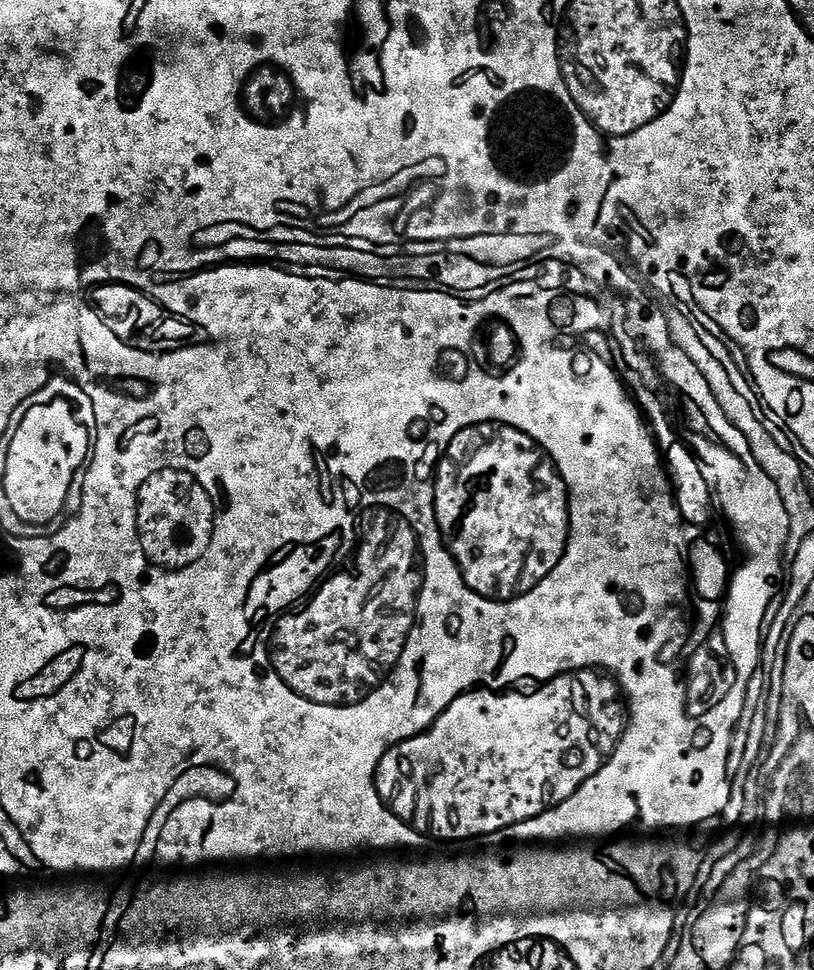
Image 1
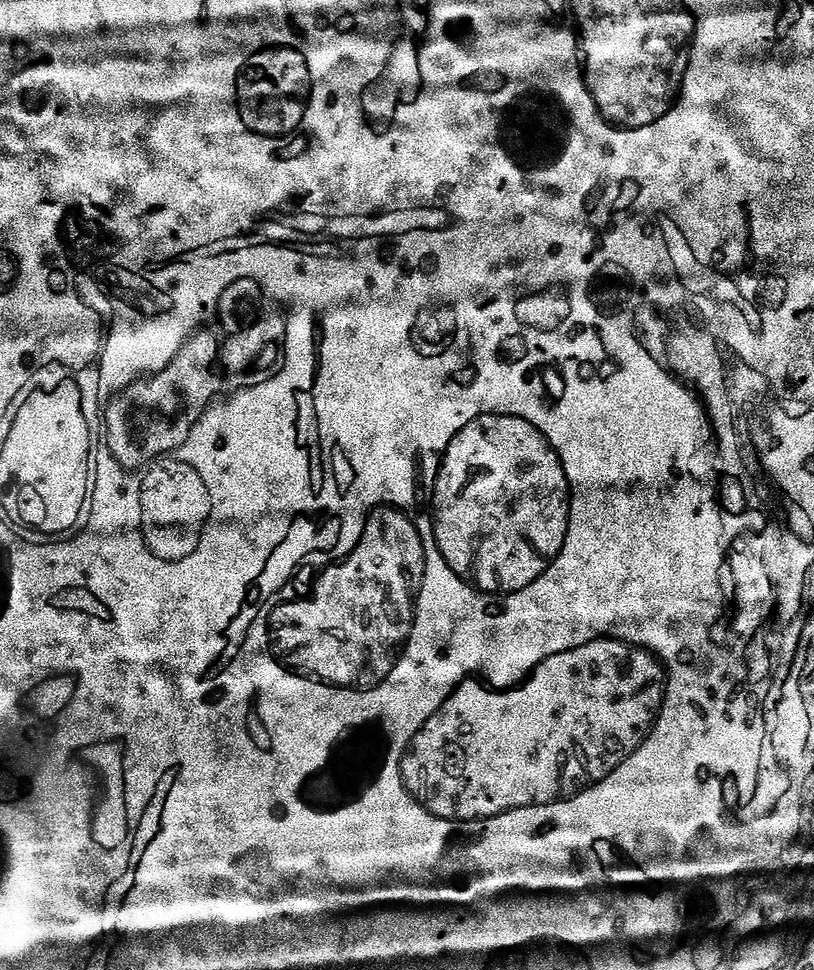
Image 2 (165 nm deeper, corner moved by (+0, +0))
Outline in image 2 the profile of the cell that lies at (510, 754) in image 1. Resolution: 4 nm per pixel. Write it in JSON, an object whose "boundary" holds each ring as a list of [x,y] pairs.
{"boundary":[[[607,638],[599,641],[598,646],[578,646],[572,652],[565,652],[563,656],[546,658],[546,662],[542,662],[533,670],[529,679],[507,690],[497,690],[479,679],[469,678],[458,685],[456,691],[448,697],[448,701],[431,716],[426,726],[422,726],[420,733],[412,740],[400,767],[404,775],[404,784],[408,788],[408,793],[423,808],[428,808],[430,814],[443,820],[485,820],[494,818],[498,814],[506,814],[510,810],[522,810],[530,806],[546,806],[557,804],[559,800],[570,800],[577,792],[582,792],[593,784],[602,783],[611,772],[618,770],[618,766],[622,766],[622,762],[626,762],[626,758],[630,758],[630,754],[640,749],[644,739],[652,732],[656,719],[660,717],[665,691],[664,665],[653,653],[634,644],[624,644],[621,640]]]}

